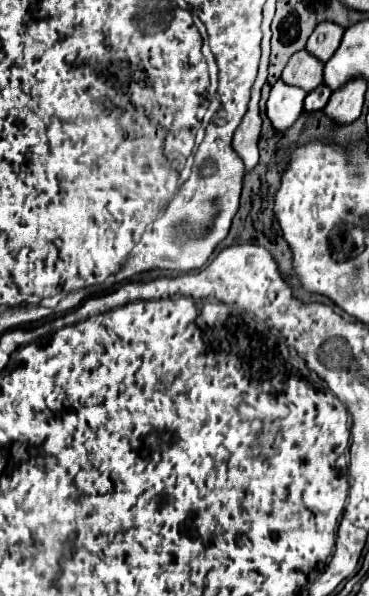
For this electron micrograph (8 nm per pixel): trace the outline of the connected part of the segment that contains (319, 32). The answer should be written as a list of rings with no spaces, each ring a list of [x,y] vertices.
[[[323,22],[309,36],[307,52],[325,64],[335,54],[335,50],[339,48],[341,36],[343,36],[341,26],[333,26],[333,22]]]

